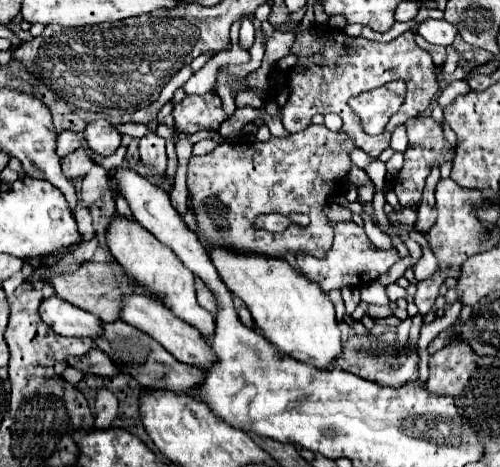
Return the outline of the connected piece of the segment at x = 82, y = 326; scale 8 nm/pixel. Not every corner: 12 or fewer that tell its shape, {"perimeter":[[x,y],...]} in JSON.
{"perimeter":[[44,299],[38,313],[58,335],[98,339],[100,319],[62,301]]}

